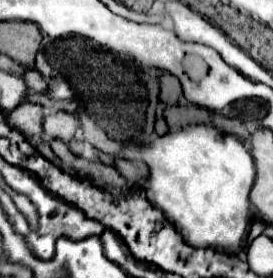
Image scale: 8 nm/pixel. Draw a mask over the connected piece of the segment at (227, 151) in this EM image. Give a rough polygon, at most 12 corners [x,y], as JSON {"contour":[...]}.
{"contour":[[197,124],[139,152],[187,244],[245,248],[255,166]]}

